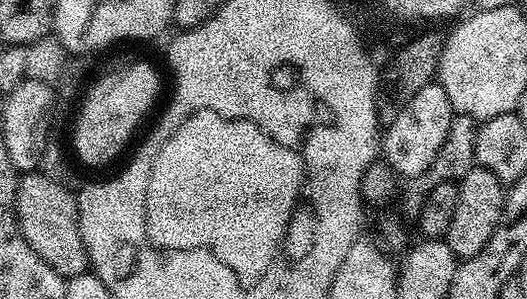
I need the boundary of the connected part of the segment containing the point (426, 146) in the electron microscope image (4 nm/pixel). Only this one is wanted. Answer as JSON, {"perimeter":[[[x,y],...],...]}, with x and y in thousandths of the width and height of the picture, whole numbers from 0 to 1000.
{"perimeter":[[[831,274],[801,288],[801,301],[763,355],[755,395],[734,415],[725,441],[725,522],[753,592],[801,582],[801,569],[824,542],[831,502],[839,502],[839,475],[846,475],[846,435],[854,435],[860,385],[854,328],[846,328],[846,301]]]}

